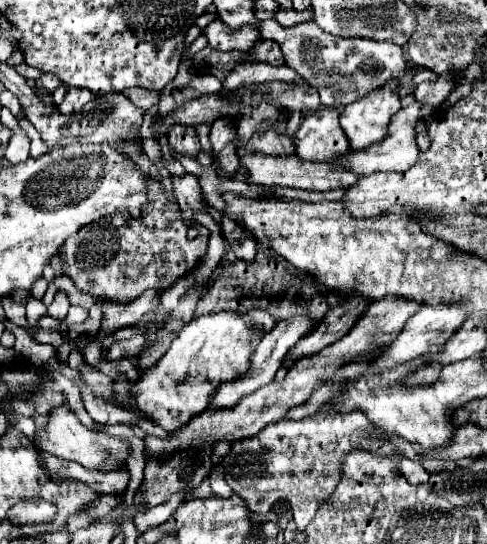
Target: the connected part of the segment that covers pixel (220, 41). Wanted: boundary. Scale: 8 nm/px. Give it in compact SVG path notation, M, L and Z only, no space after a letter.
M213 21L203 29L203 35L207 37L211 49L219 49L219 51L231 51L231 49L239 49L239 51L249 51L255 41L259 39L259 31L255 25L245 25L239 29L231 29L227 27L223 21Z

